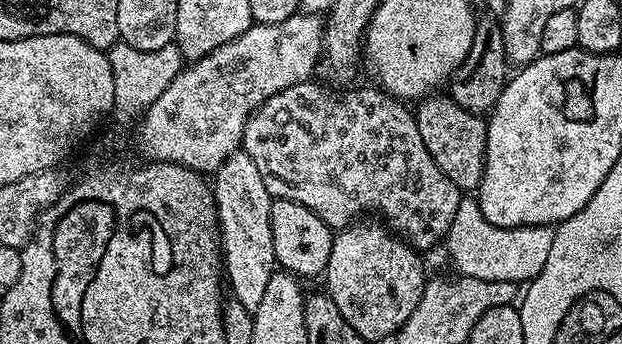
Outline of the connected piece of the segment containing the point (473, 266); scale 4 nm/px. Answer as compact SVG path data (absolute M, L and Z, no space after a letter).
M465 196L458 204L453 222L447 231L445 248L462 275L481 278L482 281L513 281L528 283L540 272L549 258L554 229L548 225L537 227L497 227L493 226L480 212L476 199Z

